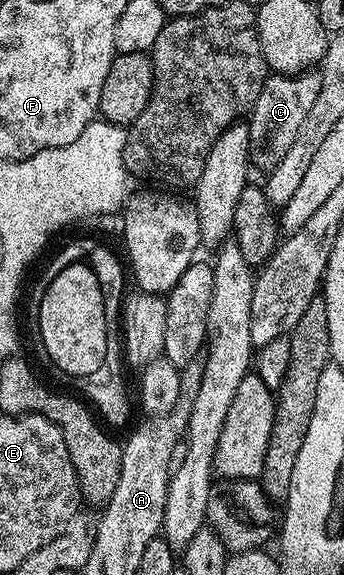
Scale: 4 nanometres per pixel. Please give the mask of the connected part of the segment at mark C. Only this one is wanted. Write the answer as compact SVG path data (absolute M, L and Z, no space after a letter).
M307 71L287 75L274 73L267 76L264 87L250 108L248 114L248 139L250 140L250 164L255 170L269 171L275 169L284 159L284 154L292 148L300 127L312 103L316 103L316 95L320 95L321 72Z

